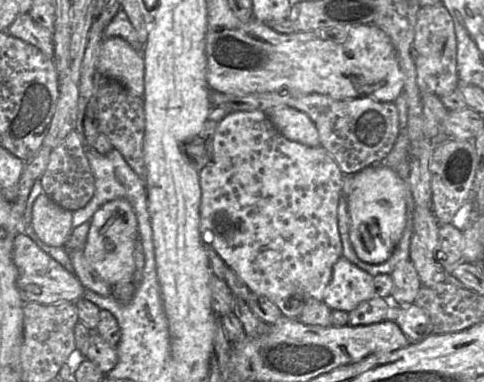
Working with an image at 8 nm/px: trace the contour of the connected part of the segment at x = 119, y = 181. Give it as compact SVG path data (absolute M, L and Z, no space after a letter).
M86 149L86 156L89 167L94 178L94 193L90 201L81 209L72 212L72 230L79 225L89 222L94 213L105 203L124 198L129 201L134 209L138 222L138 237L141 240L144 258L150 264L155 257L153 245L153 233L150 223L150 217L147 210L145 183L136 175L136 173L126 163L123 156L115 149L107 154L97 153L94 149Z

